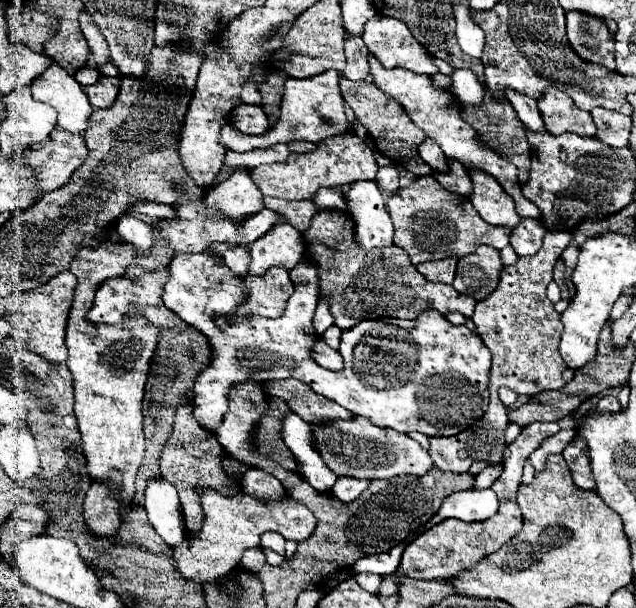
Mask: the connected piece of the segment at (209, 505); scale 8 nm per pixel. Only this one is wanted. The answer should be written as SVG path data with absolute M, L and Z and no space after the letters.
M197 487L197 495L205 515L203 527L199 531L185 531L183 543L173 547L173 559L177 563L179 575L185 581L193 581L201 587L227 575L239 563L245 549L259 547L263 533L277 531L285 539L299 543L305 541L305 537L309 537L317 525L317 517L291 497L283 497L279 501L261 501L247 493L227 497L211 487Z

